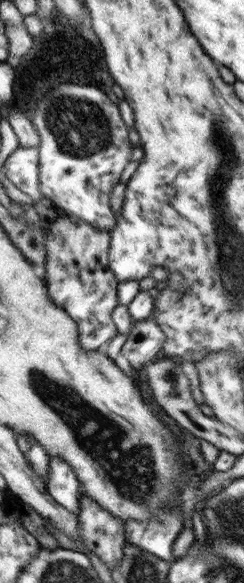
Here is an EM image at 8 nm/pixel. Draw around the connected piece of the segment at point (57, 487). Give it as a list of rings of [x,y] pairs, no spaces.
[[[49,455],[47,491],[63,508],[73,514],[79,514],[80,483],[68,463],[61,458]]]

